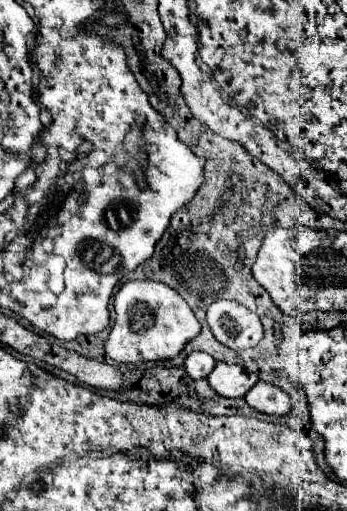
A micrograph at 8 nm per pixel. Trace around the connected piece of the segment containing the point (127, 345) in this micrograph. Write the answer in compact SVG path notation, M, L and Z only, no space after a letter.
M126 281L114 301L116 321L106 339L106 355L118 363L176 357L200 333L200 321L178 291L158 281Z

